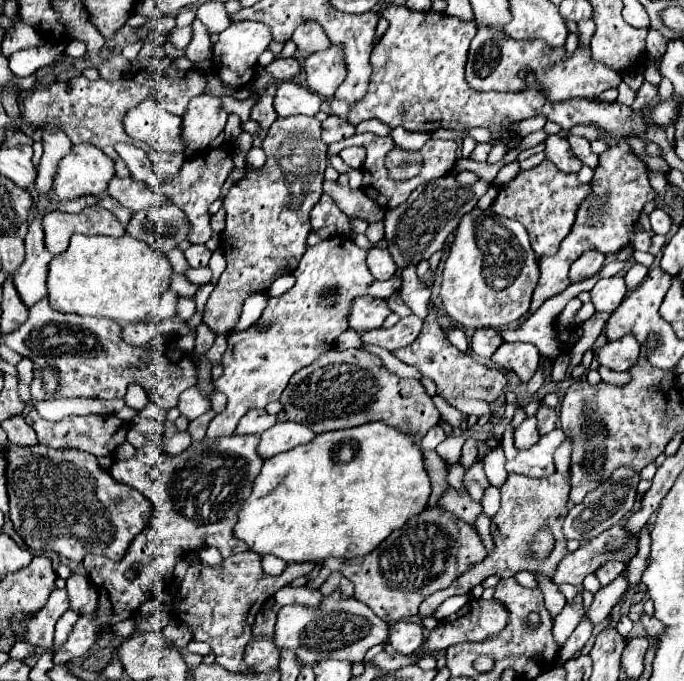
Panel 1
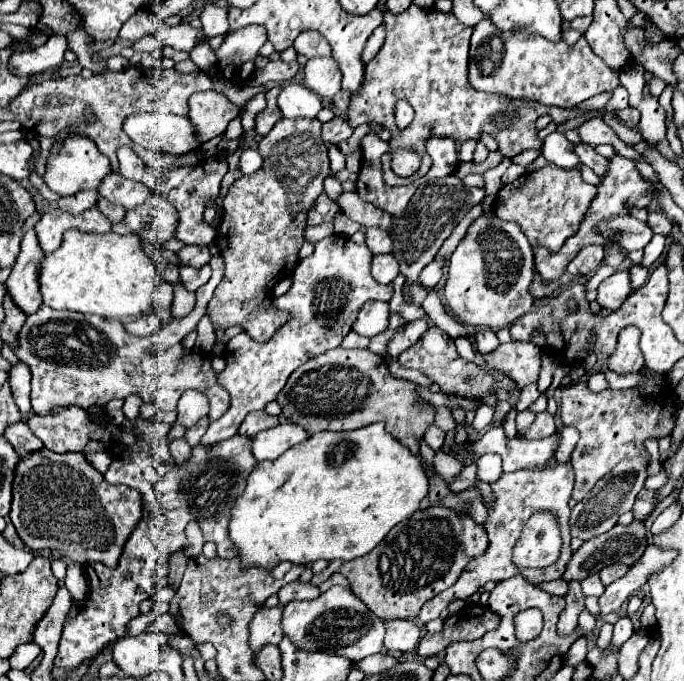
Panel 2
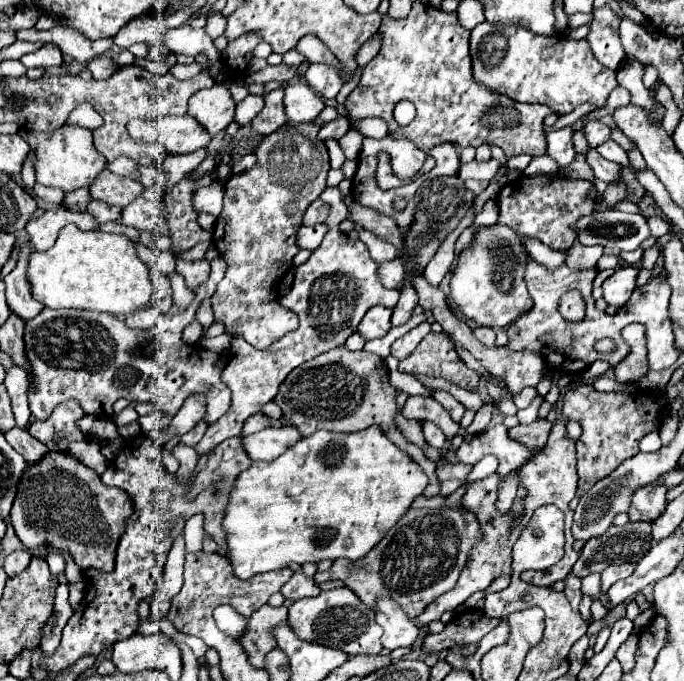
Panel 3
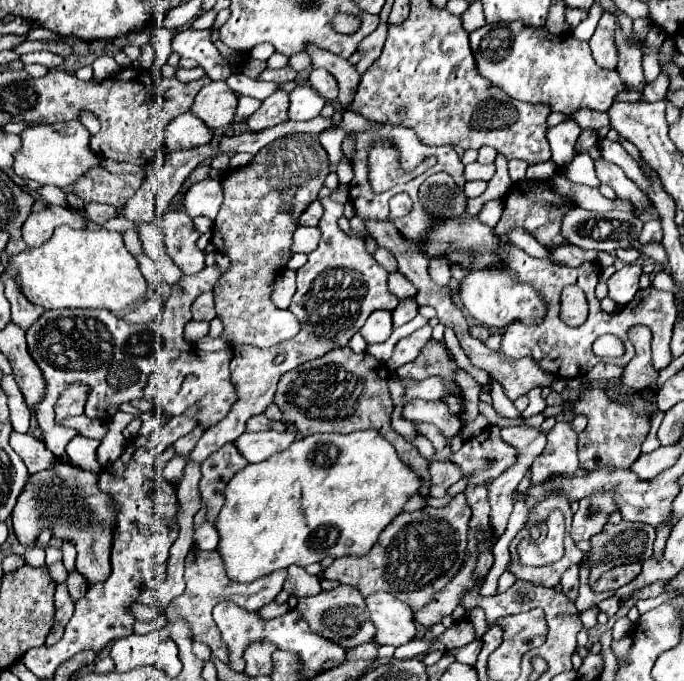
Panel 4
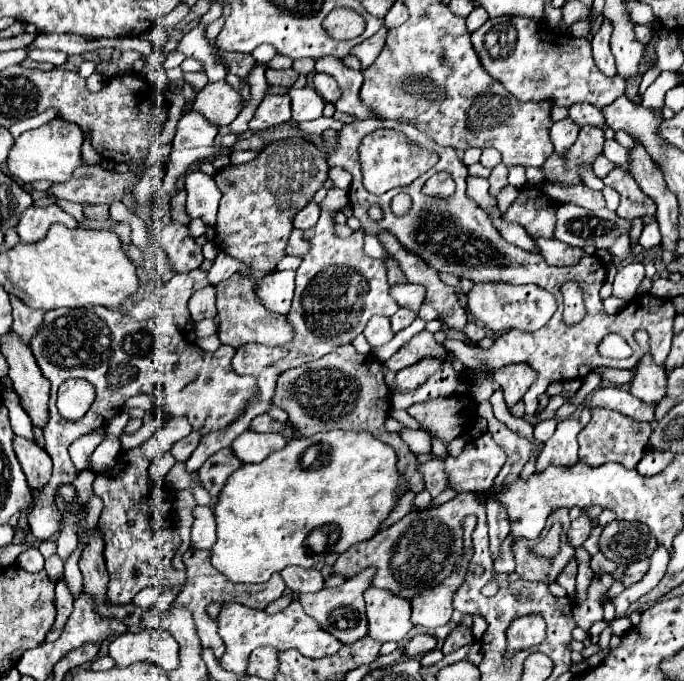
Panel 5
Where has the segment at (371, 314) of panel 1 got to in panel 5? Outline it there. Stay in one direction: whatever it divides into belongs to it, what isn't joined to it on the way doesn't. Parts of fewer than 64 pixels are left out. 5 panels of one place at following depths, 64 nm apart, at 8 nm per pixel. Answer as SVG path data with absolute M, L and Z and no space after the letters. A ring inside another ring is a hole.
M374 316L368 322L368 326L364 330L364 336L368 338L370 346L374 346L374 348L380 348L380 346L388 344L392 340L392 336L394 336L394 332L390 328L390 320L384 318L384 316Z

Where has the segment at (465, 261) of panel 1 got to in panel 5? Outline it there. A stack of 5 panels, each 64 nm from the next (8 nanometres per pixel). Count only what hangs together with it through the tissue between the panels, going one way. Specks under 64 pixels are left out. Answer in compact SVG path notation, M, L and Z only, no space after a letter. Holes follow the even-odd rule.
M504 282L474 284L472 292L468 294L468 308L470 308L470 314L492 332L508 332L512 328L518 328L524 332L536 332L556 312L556 298L550 292L540 288L528 290L526 286L512 286Z

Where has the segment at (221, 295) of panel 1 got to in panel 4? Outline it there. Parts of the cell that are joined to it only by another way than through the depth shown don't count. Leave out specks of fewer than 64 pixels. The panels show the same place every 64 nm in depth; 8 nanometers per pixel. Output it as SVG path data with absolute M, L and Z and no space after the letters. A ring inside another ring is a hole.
M290 134L278 138L268 146L264 146L250 164L236 170L230 168L226 170L226 174L222 174L220 186L224 192L224 202L214 220L212 244L216 246L218 252L226 254L232 260L232 266L216 282L214 302L218 318L224 324L222 340L226 340L228 344L254 344L258 348L268 348L284 340L290 340L300 330L300 324L290 310L280 310L280 308L276 310L272 306L270 290L272 290L272 280L284 270L284 264L292 256L290 244L292 244L292 234L298 228L298 218L306 210L306 206L316 200L318 190L324 186L328 174L330 174L330 162L316 134Z

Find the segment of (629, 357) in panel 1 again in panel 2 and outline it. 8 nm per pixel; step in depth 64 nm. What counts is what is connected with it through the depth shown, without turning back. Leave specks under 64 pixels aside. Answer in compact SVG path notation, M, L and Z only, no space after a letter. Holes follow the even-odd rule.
M636 326L624 328L616 352L608 358L610 370L614 370L616 374L640 372L644 368L644 356L638 342L640 342L640 330Z

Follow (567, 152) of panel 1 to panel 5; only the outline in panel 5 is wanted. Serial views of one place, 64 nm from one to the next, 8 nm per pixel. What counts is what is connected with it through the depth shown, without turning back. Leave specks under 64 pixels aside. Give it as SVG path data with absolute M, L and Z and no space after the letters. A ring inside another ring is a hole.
M562 118L562 120L554 122L552 130L550 130L550 140L554 144L554 150L558 154L564 154L566 148L570 148L576 142L578 132L580 132L580 126L570 118Z

